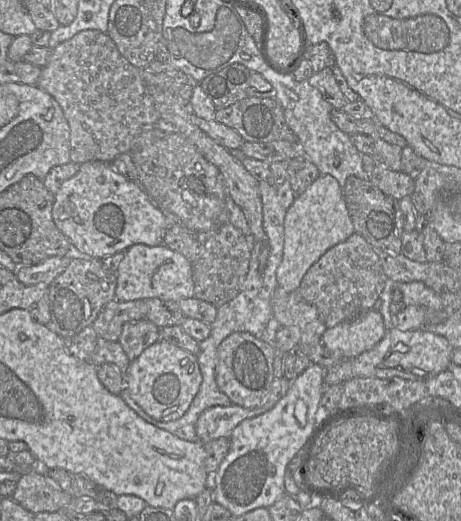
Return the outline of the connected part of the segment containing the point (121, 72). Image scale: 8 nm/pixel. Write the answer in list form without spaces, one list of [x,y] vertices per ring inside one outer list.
[[[85,30],[79,32],[71,39],[56,46],[47,63],[41,67],[41,74],[36,84],[42,90],[50,94],[60,105],[64,116],[70,127],[70,159],[72,162],[82,164],[88,161],[101,161],[111,163],[119,154],[128,153],[131,143],[134,138],[144,129],[156,125],[165,125],[161,120],[160,115],[155,108],[152,97],[148,92],[148,88],[142,78],[141,69],[132,65],[117,49],[115,43],[107,33],[102,33],[98,30]]]

